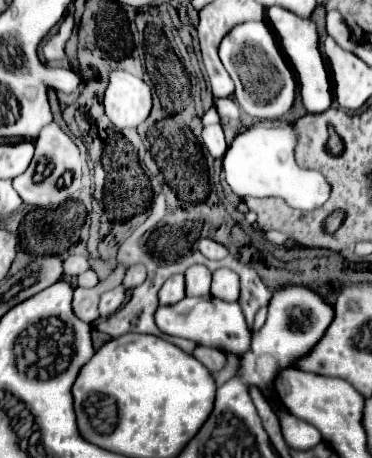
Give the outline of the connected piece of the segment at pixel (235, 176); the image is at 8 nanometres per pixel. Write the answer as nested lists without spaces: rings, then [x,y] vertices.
[[[288,123],[280,129],[246,129],[230,145],[222,159],[224,181],[238,197],[280,197],[294,209],[312,211],[322,207],[330,197],[330,185],[312,169],[296,165],[292,149],[296,145],[294,125]]]

